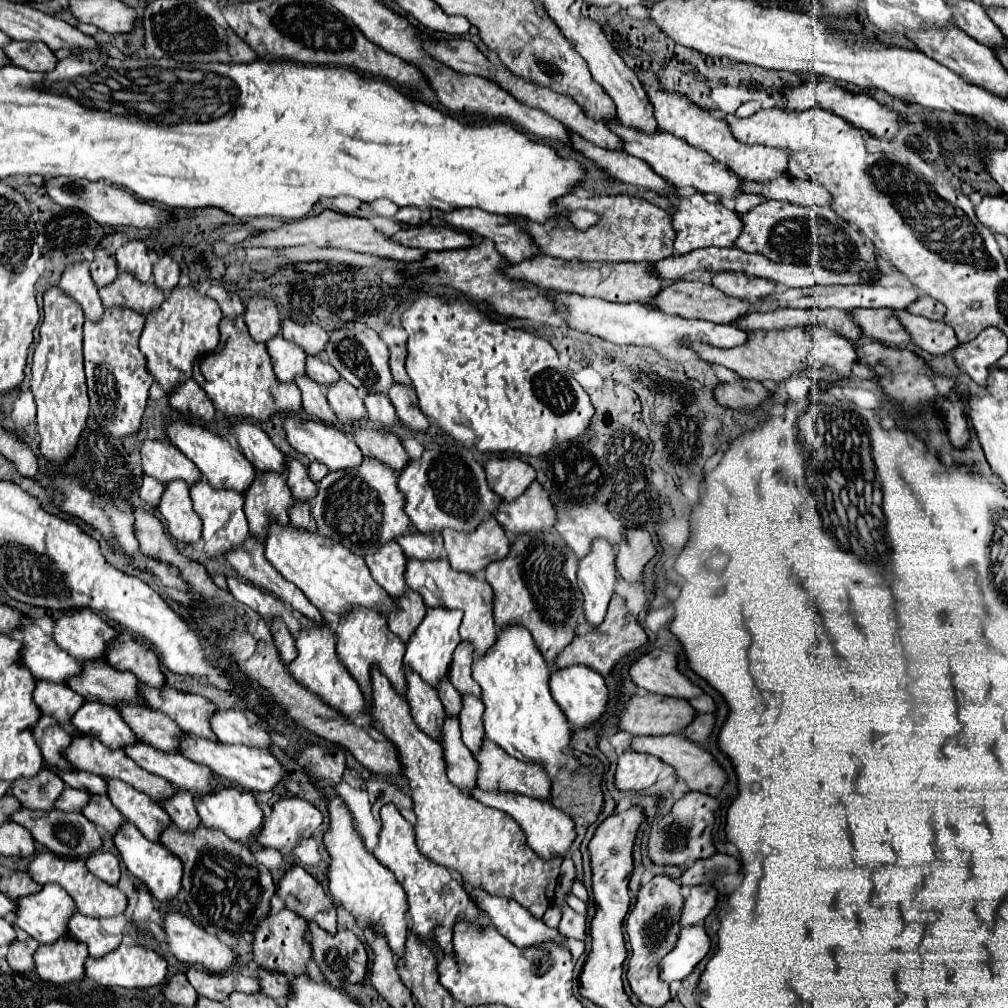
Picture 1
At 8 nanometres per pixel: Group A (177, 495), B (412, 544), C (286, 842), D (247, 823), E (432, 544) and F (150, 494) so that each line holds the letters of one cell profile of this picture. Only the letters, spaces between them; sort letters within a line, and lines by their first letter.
A
B E
C
D
F

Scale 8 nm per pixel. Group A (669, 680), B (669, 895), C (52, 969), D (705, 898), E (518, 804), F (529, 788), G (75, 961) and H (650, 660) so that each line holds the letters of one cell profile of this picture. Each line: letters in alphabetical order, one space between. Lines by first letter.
A H
B
C G
D
E
F

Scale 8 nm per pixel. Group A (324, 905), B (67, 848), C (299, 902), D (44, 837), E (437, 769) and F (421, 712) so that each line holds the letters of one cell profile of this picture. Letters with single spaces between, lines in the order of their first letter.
A C
B D
E
F

